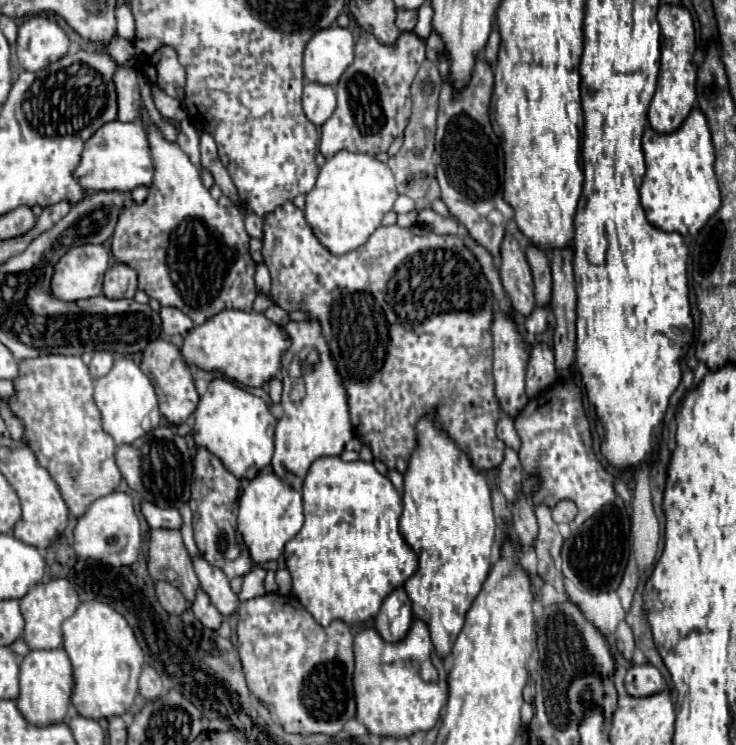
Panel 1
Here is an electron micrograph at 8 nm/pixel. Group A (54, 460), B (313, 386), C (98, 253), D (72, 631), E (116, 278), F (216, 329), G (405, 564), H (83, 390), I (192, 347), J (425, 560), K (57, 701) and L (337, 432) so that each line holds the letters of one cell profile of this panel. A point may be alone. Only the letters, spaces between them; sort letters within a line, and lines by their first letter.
A H
B L
C
D
E
F I
G
J
K

